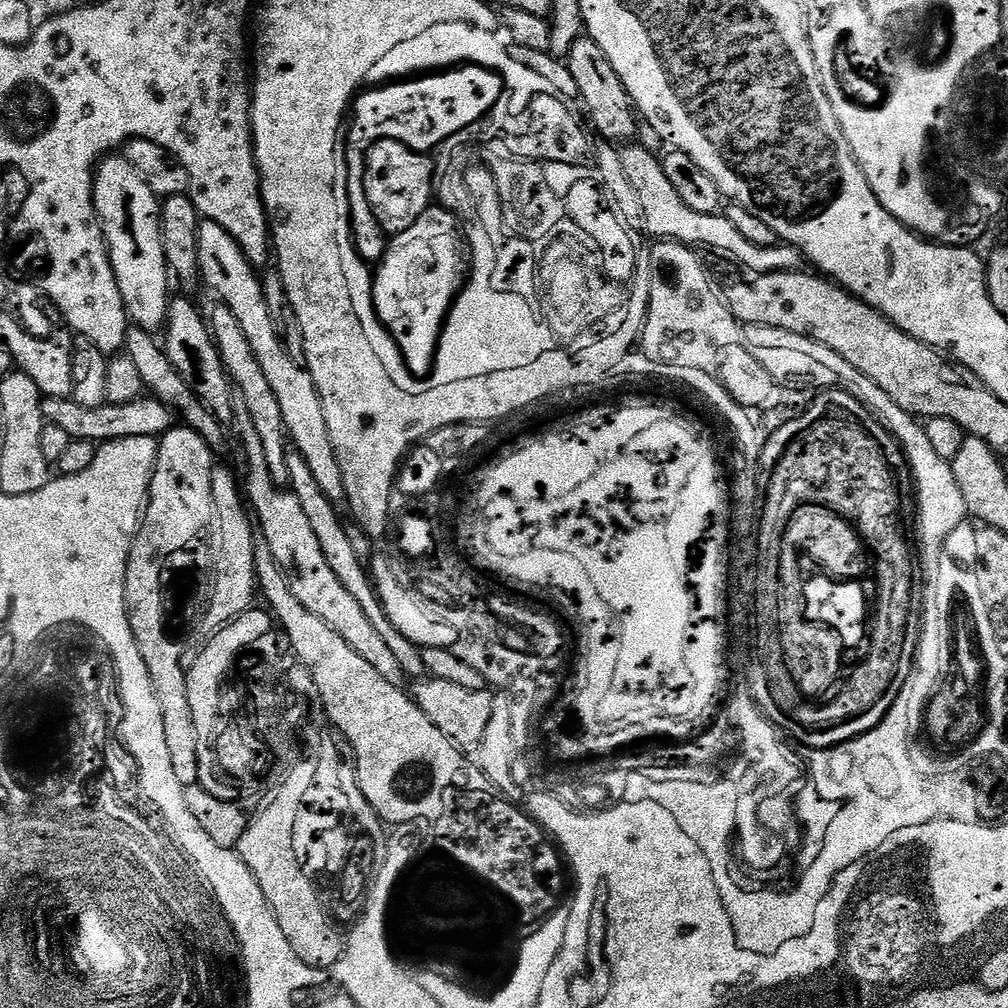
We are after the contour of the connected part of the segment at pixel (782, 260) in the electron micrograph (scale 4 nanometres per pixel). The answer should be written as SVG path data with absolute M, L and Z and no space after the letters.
M628 142L620 148L622 171L638 198L638 206L642 206L644 231L656 240L677 240L679 244L699 246L701 249L713 248L716 252L725 252L733 256L740 264L745 264L752 274L765 272L794 272L801 267L802 257L797 248L790 244L777 242L774 247L754 246L754 242L746 242L734 225L723 214L711 216L698 214L698 210L690 210L686 202L682 202L680 195L674 191L670 178L666 178L666 170L658 159L657 153L643 147L639 142Z

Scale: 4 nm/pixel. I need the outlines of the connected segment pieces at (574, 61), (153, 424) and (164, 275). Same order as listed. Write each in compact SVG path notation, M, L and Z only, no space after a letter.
M581 36L572 44L566 63L574 74L574 82L578 82L579 103L584 103L583 111L586 116L588 111L587 119L590 124L592 119L592 124L600 135L599 139L604 142L631 141L638 132L638 113L632 99L628 97L626 86L610 66L609 59L606 58L606 54L603 54L602 48L594 43L591 37Z
M143 396L130 403L109 404L106 402L102 407L84 407L71 398L45 397L42 412L47 423L61 427L66 434L70 434L73 441L88 440L94 442L93 444L124 437L159 437L171 429L176 422L172 410L165 409L164 404L153 396Z
M120 154L101 159L92 182L92 197L128 319L137 328L159 333L168 323L170 303L170 269L160 229L161 197L146 186L146 178L142 178L142 174L138 174L138 170L134 170L134 166L130 166L130 162Z

